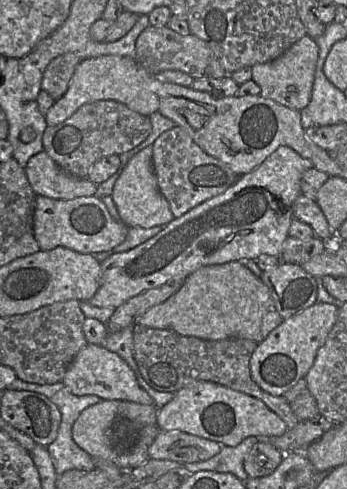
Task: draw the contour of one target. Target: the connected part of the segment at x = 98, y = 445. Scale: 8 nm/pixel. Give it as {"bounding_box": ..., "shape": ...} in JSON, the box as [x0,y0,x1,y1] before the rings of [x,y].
{"bounding_box":[72,400,149,469],"shape":[[[102,400],[83,410],[72,426],[73,441],[95,461],[104,460],[118,469],[133,469],[149,459],[147,445],[143,445],[141,438],[128,451],[120,451],[115,435],[115,422],[118,417],[118,408],[122,400]]]}

